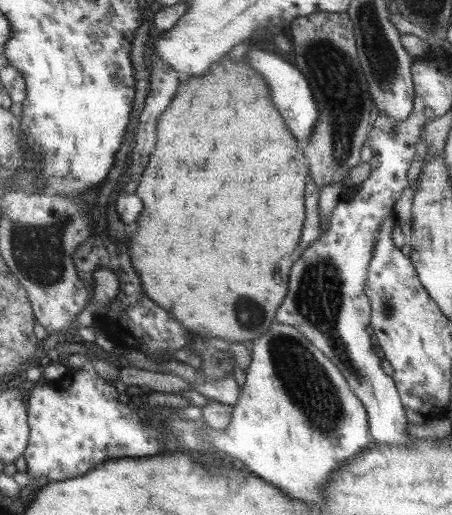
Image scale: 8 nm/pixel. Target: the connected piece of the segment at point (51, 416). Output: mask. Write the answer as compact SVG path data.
M90 367L79 370L71 369L62 378L60 388L50 386L50 382L41 381L35 385L29 397L29 423L32 426L29 449L26 451L25 460L28 464L28 473L34 478L46 476L52 482L80 478L82 474L90 474L102 462L110 462L114 458L126 456L156 456L162 452L164 434L154 430L150 424L142 424L138 414L128 404L120 404L120 393L114 383L104 379L97 371Z

